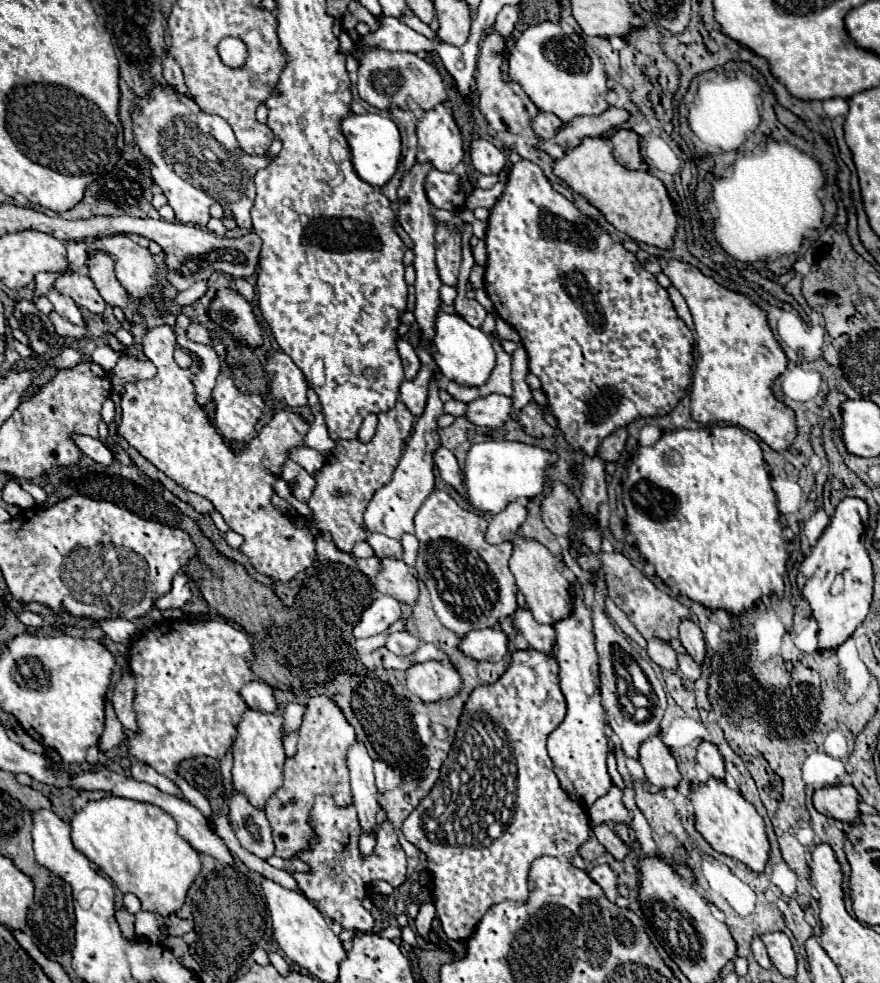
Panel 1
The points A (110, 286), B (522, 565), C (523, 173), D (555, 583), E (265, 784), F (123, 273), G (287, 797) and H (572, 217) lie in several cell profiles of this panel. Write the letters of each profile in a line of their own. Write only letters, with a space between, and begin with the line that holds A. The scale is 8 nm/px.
A
B D
C H
E
F
G

